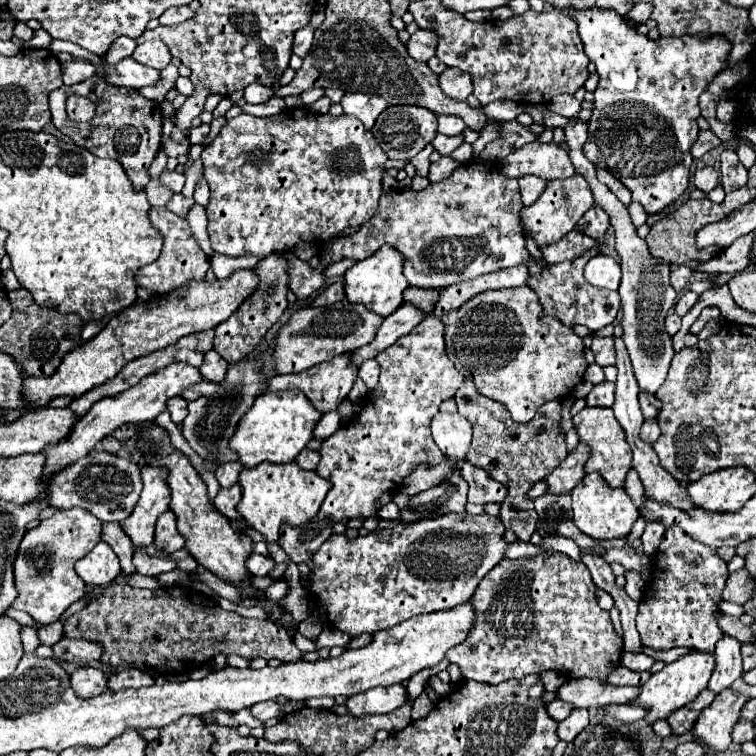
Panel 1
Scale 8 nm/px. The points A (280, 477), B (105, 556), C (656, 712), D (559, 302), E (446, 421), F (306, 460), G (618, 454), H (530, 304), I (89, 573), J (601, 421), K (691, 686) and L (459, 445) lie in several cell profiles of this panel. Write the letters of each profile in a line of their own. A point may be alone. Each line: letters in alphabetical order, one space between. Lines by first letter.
A
B I
C K
D
E L
F
G J
H

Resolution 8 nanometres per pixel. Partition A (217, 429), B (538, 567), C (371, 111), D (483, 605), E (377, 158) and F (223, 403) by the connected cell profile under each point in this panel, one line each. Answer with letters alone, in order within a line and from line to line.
A F
B D
C
E

